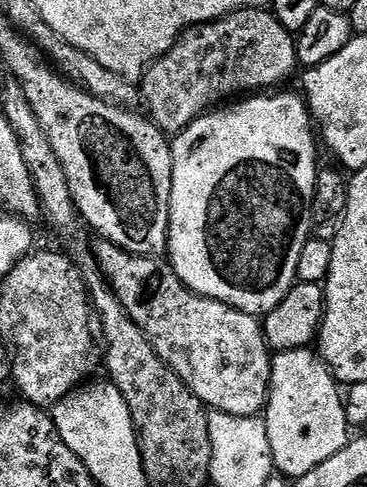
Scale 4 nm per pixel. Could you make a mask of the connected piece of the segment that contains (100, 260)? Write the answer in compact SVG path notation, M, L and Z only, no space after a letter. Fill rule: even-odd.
M105 240L95 241L92 253L97 269L110 283L110 289L120 300L124 312L144 332L152 344L156 356L184 380L184 384L196 395L202 405L211 411L228 416L258 416L266 409L266 395L270 392L270 364L272 351L266 343L262 322L253 314L245 314L220 300L212 300L192 292L176 276L169 261L162 256L133 254Z

